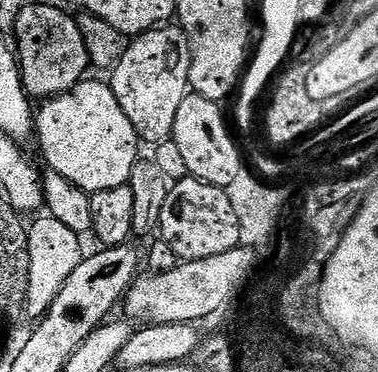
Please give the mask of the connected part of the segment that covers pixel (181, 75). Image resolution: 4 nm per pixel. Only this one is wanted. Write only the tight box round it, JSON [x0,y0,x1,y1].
[111,24,192,144]

